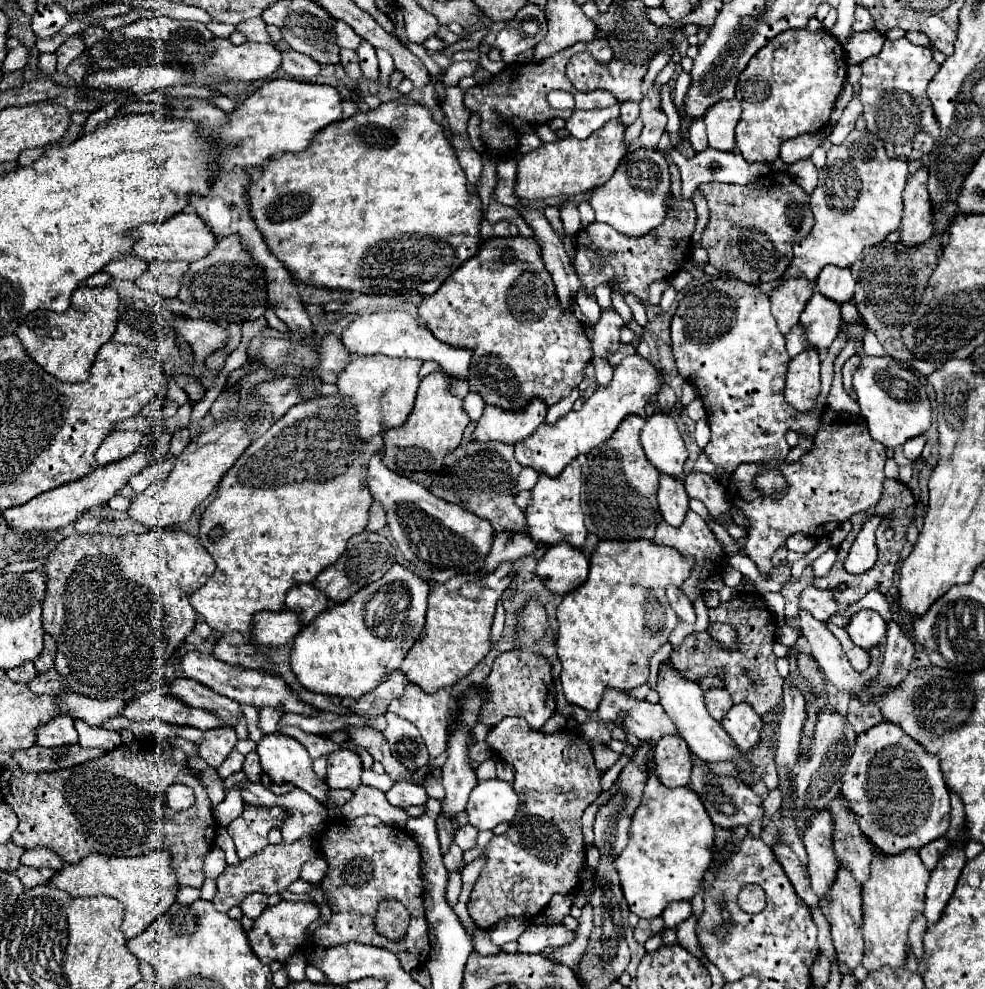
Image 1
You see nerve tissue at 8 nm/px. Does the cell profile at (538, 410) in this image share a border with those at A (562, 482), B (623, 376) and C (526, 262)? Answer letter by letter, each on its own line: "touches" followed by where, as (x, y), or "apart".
A: apart
B: touches (530, 435)
C: touches (521, 410)

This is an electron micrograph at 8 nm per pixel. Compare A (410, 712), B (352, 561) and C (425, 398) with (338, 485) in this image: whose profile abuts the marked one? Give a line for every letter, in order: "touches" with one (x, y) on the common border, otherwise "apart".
A: apart
B: touches (339, 556)
C: touches (405, 418)

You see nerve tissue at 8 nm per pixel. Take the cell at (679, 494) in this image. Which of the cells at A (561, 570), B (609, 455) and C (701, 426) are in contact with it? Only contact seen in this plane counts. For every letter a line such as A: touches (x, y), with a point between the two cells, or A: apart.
A: apart
B: touches (657, 499)
C: apart

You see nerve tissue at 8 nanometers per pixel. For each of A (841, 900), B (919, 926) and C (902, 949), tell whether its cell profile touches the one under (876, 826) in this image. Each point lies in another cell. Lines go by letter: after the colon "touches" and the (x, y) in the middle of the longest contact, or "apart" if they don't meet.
A: apart
B: apart
C: touches (903, 851)

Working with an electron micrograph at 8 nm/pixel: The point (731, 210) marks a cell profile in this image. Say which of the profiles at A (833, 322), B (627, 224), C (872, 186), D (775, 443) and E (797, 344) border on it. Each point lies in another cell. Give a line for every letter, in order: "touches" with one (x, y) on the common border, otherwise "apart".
A: apart
B: apart
C: touches (793, 245)
D: touches (743, 282)
E: apart

